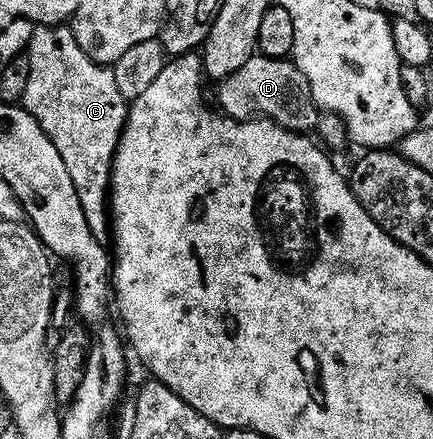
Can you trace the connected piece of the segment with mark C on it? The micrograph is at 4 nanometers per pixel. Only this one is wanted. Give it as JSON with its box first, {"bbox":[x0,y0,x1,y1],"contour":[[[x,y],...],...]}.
{"bbox":[22,26,129,205],"contour":[[[67,26],[36,27],[29,49],[31,69],[29,70],[29,86],[25,90],[22,107],[45,130],[45,134],[57,146],[57,154],[65,158],[65,162],[73,166],[76,177],[82,178],[91,168],[91,151],[95,148],[95,200],[106,205],[111,191],[111,166],[115,163],[115,150],[119,147],[119,137],[127,124],[129,102],[117,90],[113,67],[93,62],[81,46],[77,46],[77,38]]]}

